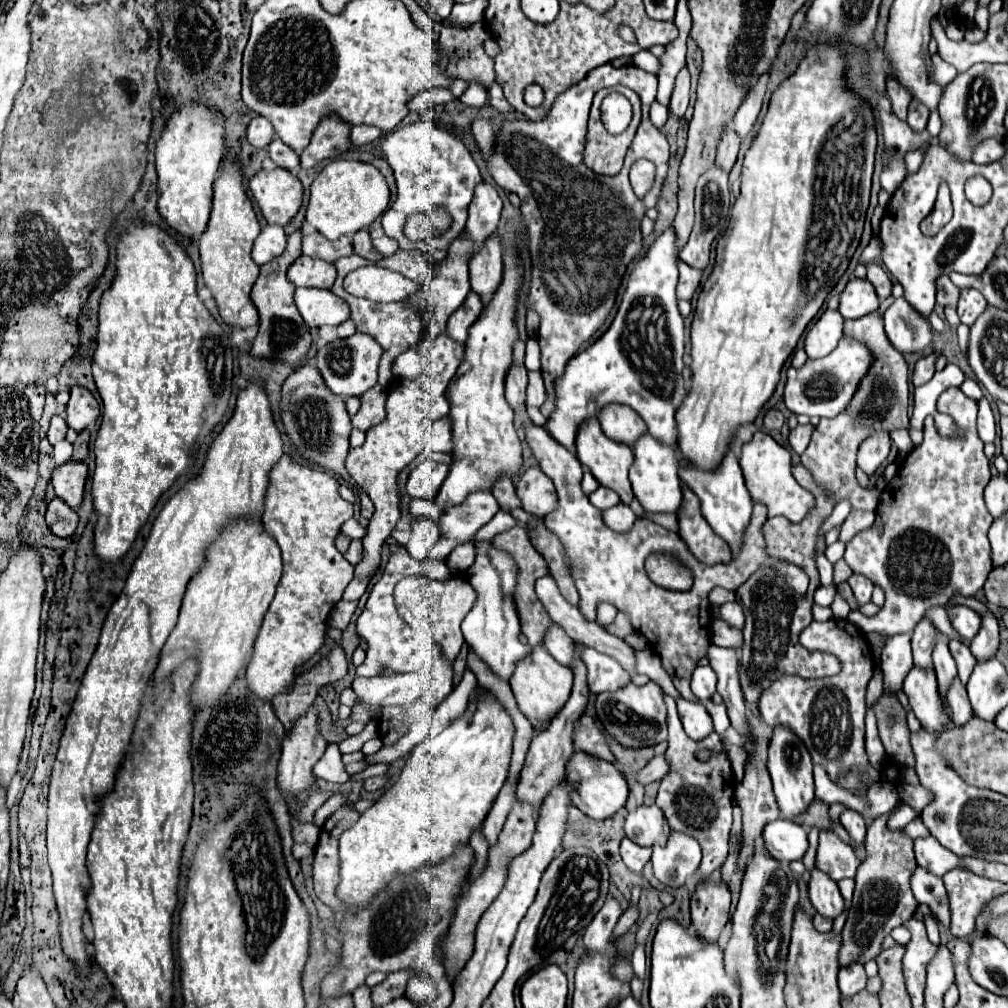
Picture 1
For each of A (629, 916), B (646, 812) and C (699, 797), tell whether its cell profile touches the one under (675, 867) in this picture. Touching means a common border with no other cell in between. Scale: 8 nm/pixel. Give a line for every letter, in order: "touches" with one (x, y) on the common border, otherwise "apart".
A: apart
B: touches (662, 843)
C: touches (698, 844)

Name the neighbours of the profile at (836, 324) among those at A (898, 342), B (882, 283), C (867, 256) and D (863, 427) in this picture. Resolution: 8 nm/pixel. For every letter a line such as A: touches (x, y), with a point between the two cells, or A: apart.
A: apart
B: apart
C: apart
D: touches (843, 328)

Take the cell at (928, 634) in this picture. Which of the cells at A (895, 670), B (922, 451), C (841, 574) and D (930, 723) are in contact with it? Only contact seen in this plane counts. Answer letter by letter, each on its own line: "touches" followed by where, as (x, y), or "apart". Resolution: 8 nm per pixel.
A: touches (911, 650)
B: touches (918, 622)
C: apart
D: touches (923, 668)

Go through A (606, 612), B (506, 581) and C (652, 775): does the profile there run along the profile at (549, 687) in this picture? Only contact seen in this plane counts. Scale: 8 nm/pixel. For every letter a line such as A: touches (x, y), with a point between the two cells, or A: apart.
A: apart
B: touches (516, 663)
C: apart

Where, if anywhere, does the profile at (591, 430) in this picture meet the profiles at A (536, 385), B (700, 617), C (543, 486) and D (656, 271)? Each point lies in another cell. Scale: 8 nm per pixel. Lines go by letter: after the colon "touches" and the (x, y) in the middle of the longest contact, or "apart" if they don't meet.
A: apart
B: touches (579, 460)
C: apart
D: touches (576, 431)

